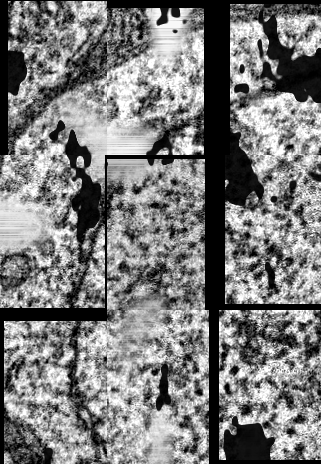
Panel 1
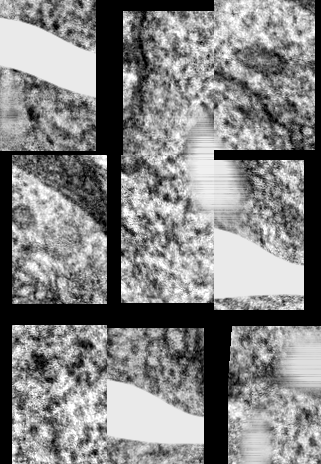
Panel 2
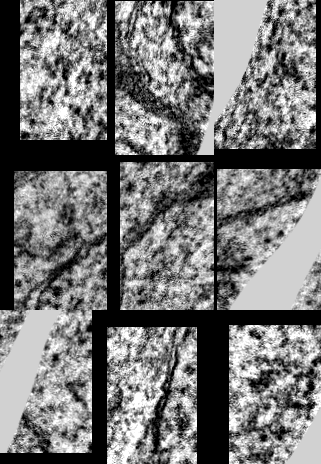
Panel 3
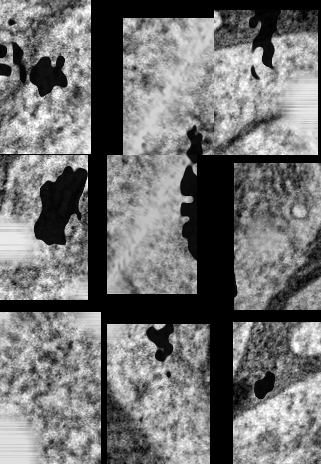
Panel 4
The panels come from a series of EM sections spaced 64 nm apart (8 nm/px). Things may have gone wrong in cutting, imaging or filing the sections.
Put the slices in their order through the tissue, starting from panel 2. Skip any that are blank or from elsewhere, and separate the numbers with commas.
2, 4, 1, 3

